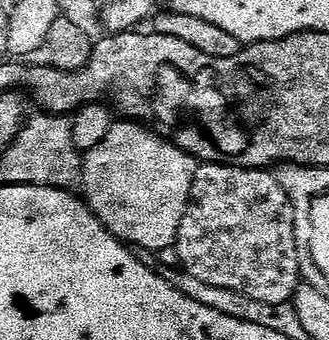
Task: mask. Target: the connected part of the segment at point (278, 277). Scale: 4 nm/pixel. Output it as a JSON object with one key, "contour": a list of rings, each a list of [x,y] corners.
{"contour":[[[202,164],[194,174],[194,181],[190,183],[190,202],[187,211],[184,212],[176,243],[178,262],[181,269],[187,274],[196,276],[196,280],[204,280],[204,284],[212,284],[216,288],[232,288],[232,292],[240,292],[252,300],[260,300],[260,304],[284,304],[294,297],[295,283],[290,283],[290,277],[294,274],[294,266],[286,257],[294,250],[294,206],[286,195],[287,187],[281,181],[270,175],[269,169],[249,170],[243,166],[223,166],[221,164]]]}

